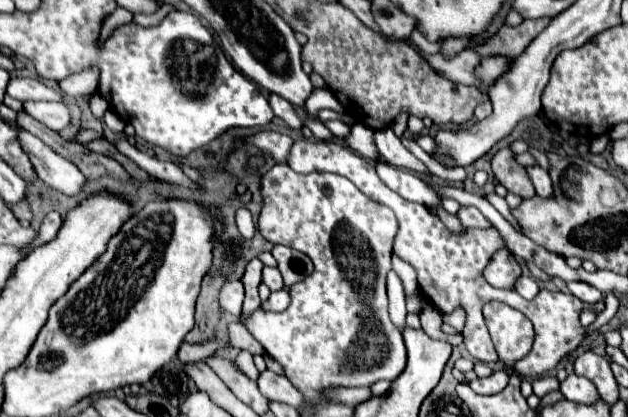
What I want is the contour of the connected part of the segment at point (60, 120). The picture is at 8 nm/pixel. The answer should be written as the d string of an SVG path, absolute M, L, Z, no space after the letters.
M31 101L31 103L23 103L25 111L41 121L43 125L47 125L49 129L63 129L69 123L69 109L63 103L55 103L55 101Z

